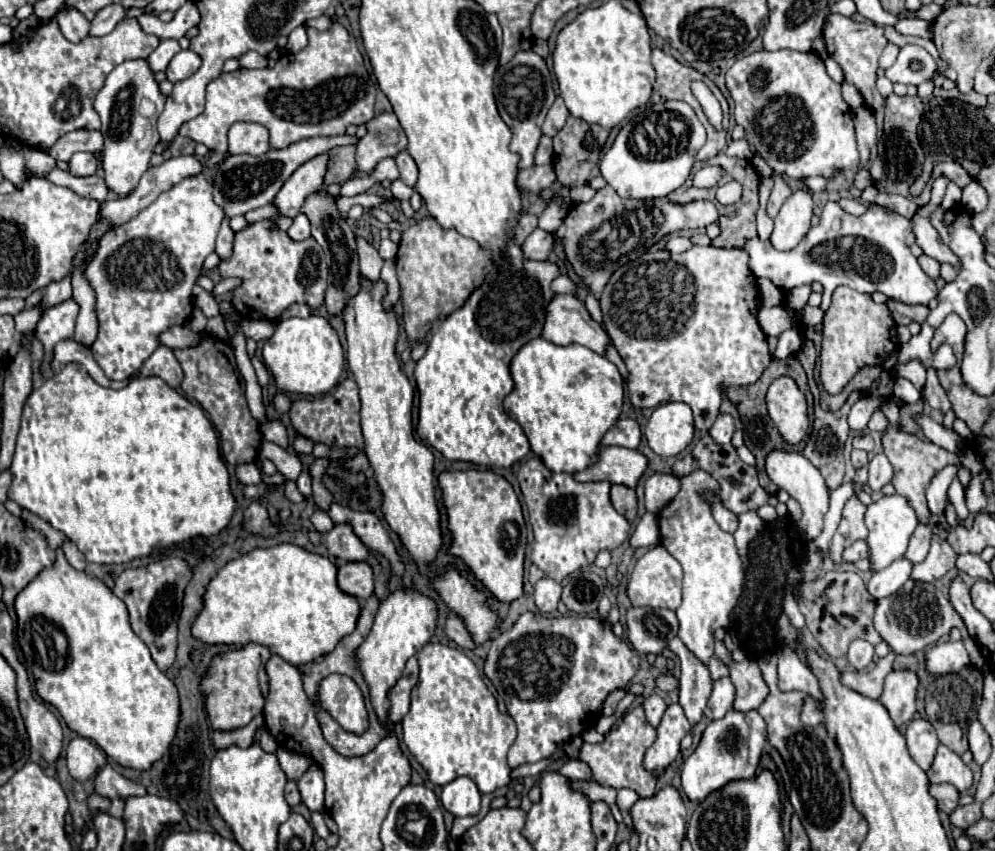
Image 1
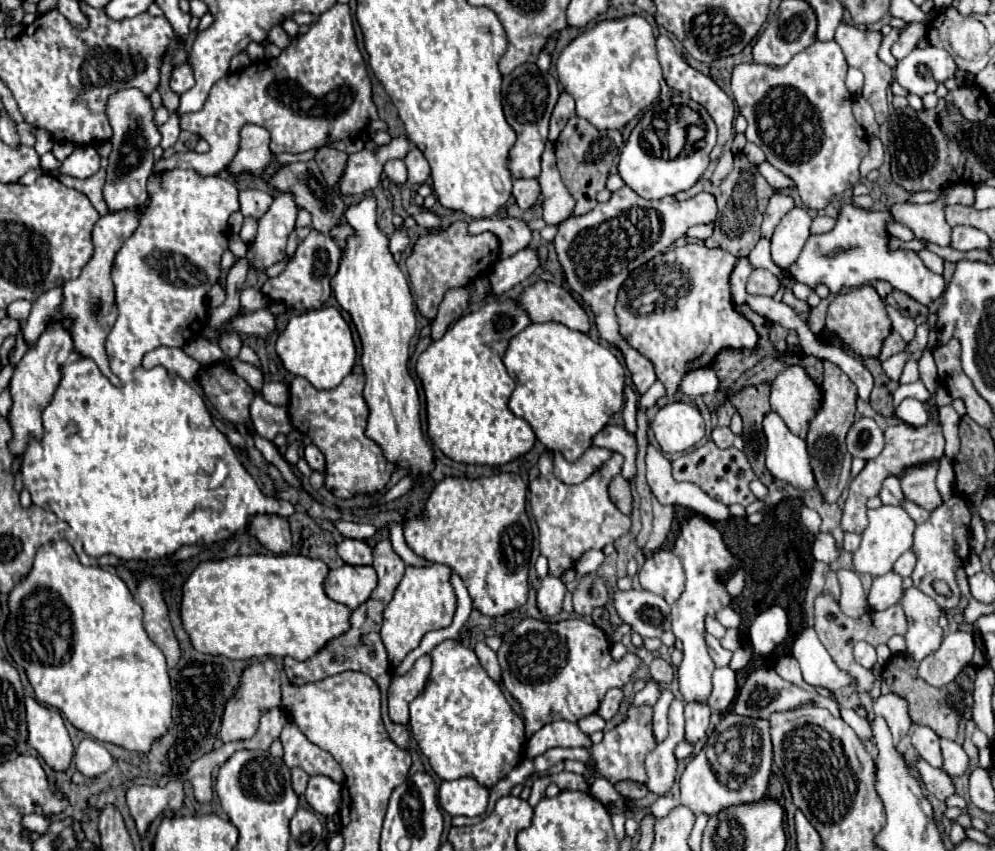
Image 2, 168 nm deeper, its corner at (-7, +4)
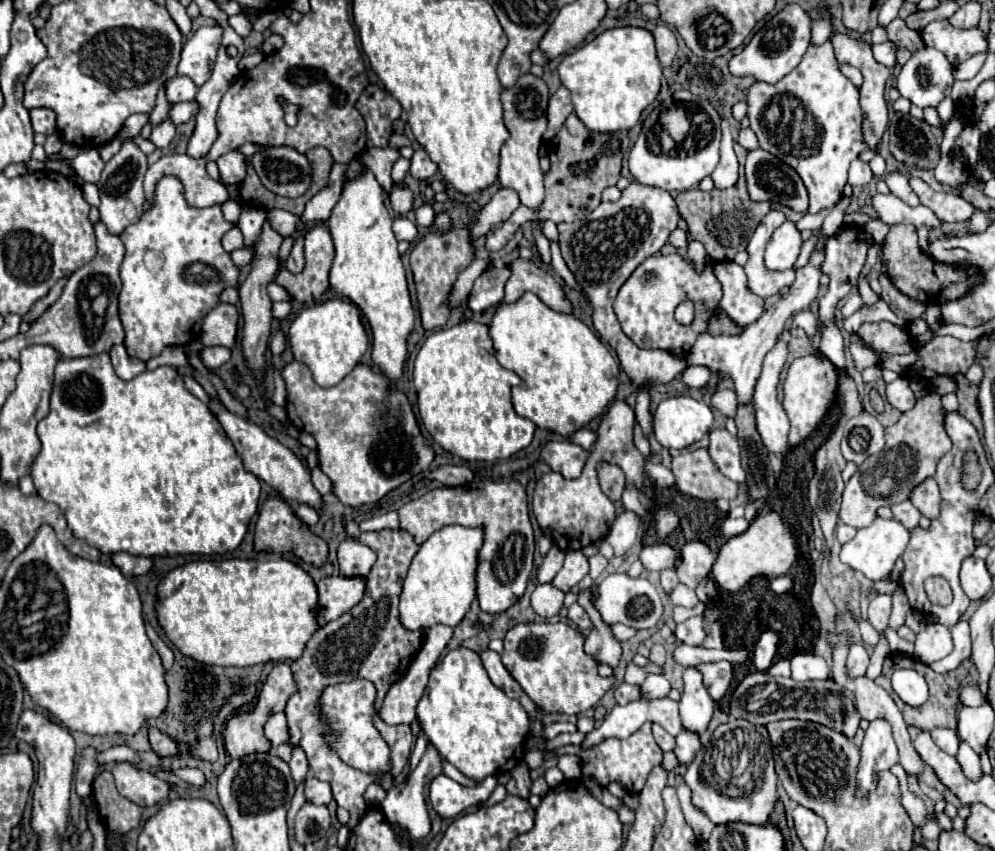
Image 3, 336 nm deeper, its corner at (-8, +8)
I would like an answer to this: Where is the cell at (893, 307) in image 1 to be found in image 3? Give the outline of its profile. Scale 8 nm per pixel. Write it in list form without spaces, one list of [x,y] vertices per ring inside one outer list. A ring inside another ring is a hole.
[[[880,276],[878,280],[880,280],[880,286],[882,286],[880,298],[894,310],[897,316],[904,318],[907,322],[911,322],[916,320],[916,318],[920,318],[926,312],[926,306],[922,302],[910,300],[908,296],[898,292],[894,288],[894,284],[888,280],[888,276]]]

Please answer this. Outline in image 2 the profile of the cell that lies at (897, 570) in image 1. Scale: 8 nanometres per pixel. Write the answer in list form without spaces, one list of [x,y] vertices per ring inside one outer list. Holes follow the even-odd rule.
[[[891,570],[885,576],[873,578],[867,602],[873,610],[885,610],[885,608],[897,604],[901,594],[903,594],[903,578]]]

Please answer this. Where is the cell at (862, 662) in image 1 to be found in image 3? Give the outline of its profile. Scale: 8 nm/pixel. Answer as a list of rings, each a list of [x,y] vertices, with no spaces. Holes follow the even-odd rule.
[[[850,646],[850,652],[848,652],[848,660],[846,660],[846,670],[848,670],[848,676],[850,678],[858,678],[858,676],[864,676],[868,668],[868,650],[864,646]]]

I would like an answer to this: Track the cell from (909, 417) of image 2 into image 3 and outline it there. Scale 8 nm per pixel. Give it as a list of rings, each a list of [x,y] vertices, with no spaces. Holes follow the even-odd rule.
[[[898,378],[898,380],[890,382],[890,384],[886,384],[886,400],[894,408],[898,408],[900,412],[910,410],[916,404],[914,392],[910,388],[910,380],[908,378]]]

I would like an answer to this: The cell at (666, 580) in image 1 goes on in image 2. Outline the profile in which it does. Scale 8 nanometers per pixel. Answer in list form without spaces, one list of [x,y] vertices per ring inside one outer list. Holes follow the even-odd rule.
[[[657,550],[641,566],[639,582],[645,590],[663,596],[669,604],[675,604],[685,590],[685,572],[673,552]]]

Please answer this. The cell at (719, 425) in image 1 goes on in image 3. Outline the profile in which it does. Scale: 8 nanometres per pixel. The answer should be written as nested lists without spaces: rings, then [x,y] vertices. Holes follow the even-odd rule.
[[[712,430],[710,432],[710,446],[708,446],[710,458],[714,464],[718,464],[718,470],[734,480],[734,482],[744,482],[746,474],[740,466],[740,448],[736,438],[728,430]]]

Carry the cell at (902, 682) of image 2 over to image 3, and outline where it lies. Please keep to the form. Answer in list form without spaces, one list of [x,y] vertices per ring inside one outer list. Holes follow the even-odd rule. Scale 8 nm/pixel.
[[[890,654],[890,656],[886,658],[886,662],[884,662],[884,670],[882,670],[882,674],[876,678],[876,684],[882,686],[882,688],[896,700],[896,706],[898,706],[898,710],[902,712],[902,716],[904,716],[904,720],[906,720],[908,726],[916,726],[916,728],[920,728],[920,730],[932,730],[932,728],[936,728],[936,726],[956,728],[956,706],[958,706],[958,692],[956,692],[956,690],[958,690],[960,682],[958,682],[958,678],[956,678],[954,672],[948,672],[948,674],[936,674],[936,672],[930,670],[926,664],[922,664],[922,662],[918,662],[918,660],[910,658],[910,656]],[[892,668],[914,668],[916,672],[924,674],[924,678],[926,678],[926,682],[928,682],[928,686],[930,686],[930,698],[926,700],[924,706],[910,708],[908,704],[904,704],[904,702],[894,694],[894,690],[892,690],[892,686],[890,686],[890,674],[892,674]]]

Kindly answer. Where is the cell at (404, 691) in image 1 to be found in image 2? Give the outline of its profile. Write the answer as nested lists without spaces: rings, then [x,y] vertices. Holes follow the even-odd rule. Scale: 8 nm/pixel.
[[[425,654],[413,664],[413,668],[407,674],[393,676],[389,686],[389,716],[395,724],[409,722],[409,704],[423,690],[429,672],[431,672],[431,658],[429,654]]]

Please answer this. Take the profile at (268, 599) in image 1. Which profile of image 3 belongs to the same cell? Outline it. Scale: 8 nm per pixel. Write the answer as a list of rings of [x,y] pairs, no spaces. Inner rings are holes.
[[[228,558],[228,560],[194,560],[188,562],[184,566],[178,566],[174,570],[170,570],[158,584],[156,590],[156,618],[158,618],[158,626],[164,630],[166,638],[188,658],[198,660],[202,664],[218,664],[218,666],[254,666],[254,664],[266,664],[266,662],[284,662],[284,660],[298,660],[298,656],[302,656],[302,650],[306,646],[306,642],[310,640],[310,636],[318,630],[316,624],[316,604],[318,604],[318,592],[316,592],[316,584],[312,582],[312,578],[298,566],[292,564],[284,558],[278,560],[268,560],[268,562],[258,562],[258,560],[238,560],[238,558]]]

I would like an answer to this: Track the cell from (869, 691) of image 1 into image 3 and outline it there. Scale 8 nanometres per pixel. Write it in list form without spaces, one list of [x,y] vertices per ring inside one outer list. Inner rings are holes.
[[[796,654],[790,660],[790,666],[792,666],[792,680],[796,682],[828,678],[828,664],[824,662],[824,658],[816,654]]]

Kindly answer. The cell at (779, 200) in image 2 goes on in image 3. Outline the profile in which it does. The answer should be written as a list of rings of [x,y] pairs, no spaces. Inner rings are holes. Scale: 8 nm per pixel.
[[[770,210],[762,224],[758,224],[754,236],[750,238],[746,252],[748,252],[748,262],[744,266],[746,278],[748,278],[748,288],[750,292],[762,296],[762,298],[770,298],[772,294],[778,294],[784,286],[790,286],[795,280],[795,271],[788,269],[785,271],[770,271],[764,266],[764,246],[770,240],[772,232],[784,222],[784,214],[780,210]]]

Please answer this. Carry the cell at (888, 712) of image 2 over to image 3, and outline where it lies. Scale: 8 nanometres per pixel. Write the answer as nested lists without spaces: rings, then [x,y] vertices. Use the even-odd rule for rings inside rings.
[[[878,718],[866,730],[866,736],[860,748],[860,764],[856,772],[854,796],[870,794],[878,784],[878,774],[884,770],[890,770],[896,762],[898,762],[898,750],[892,740],[890,724]]]

